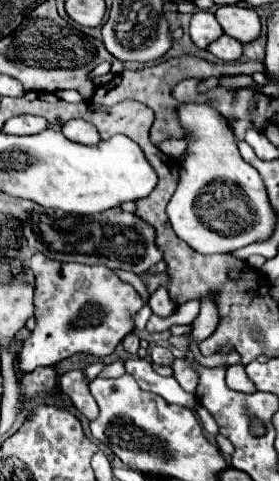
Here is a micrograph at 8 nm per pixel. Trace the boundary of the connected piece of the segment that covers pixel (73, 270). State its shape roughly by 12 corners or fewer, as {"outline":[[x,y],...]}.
{"outline":[[40,252],[22,372],[108,356],[144,302],[110,268]]}

